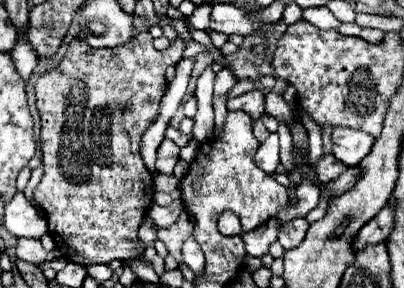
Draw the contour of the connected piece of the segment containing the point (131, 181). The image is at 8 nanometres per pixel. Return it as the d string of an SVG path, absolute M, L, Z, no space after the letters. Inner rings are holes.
M147 31L114 49L92 49L84 45L84 41L74 39L62 63L38 79L36 107L42 123L40 147L46 171L34 189L34 199L44 209L48 229L64 259L88 267L114 259L126 261L144 253L138 227L150 211L154 183L140 157L140 133L156 115L160 97L166 89L164 73L168 65L176 65L182 59L182 53L184 41L180 37L176 37L168 49L156 51L153 37ZM122 103L128 105L128 111L122 111Z

